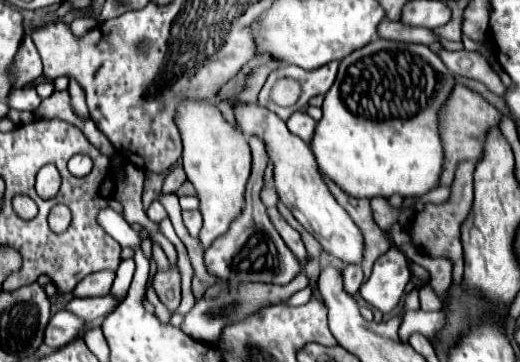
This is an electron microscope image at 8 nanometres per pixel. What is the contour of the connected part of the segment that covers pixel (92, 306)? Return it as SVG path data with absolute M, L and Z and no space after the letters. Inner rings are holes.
M103 296L103 298L73 298L65 310L79 316L85 326L91 326L95 320L103 318L107 312L115 308L113 296Z

